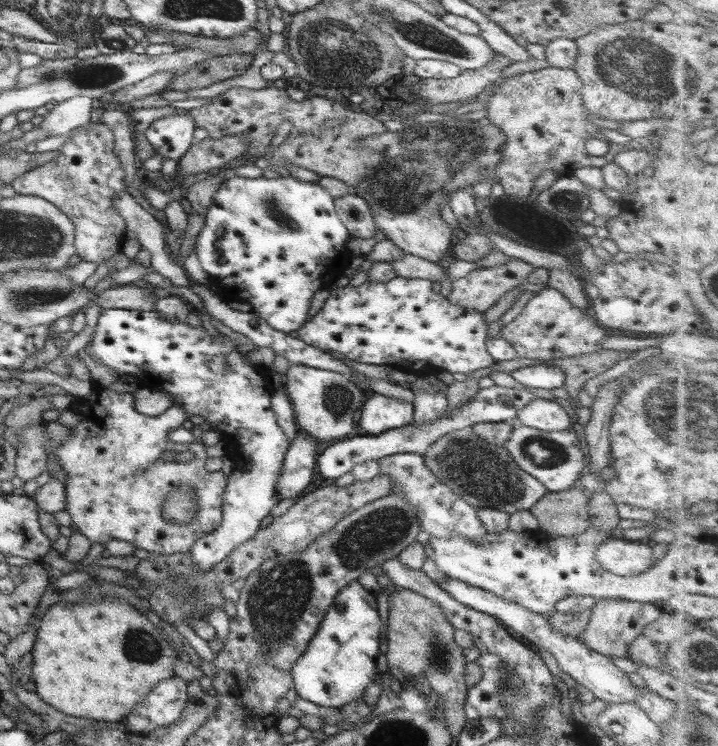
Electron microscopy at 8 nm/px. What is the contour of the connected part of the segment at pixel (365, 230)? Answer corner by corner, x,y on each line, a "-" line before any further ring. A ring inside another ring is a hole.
343,194
334,198
334,208
349,237
373,238
377,226
373,222
370,205
356,194

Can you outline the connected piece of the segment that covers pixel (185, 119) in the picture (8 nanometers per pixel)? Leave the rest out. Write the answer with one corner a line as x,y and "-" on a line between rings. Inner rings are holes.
183,112
154,121
143,134
162,160
178,161
194,141
192,136
195,129
193,120
187,112

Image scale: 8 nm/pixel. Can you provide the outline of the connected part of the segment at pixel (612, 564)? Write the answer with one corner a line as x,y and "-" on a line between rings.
616,536
607,539
595,550
598,567
616,576
638,576
651,568
658,559
659,547
647,548
645,544
623,541

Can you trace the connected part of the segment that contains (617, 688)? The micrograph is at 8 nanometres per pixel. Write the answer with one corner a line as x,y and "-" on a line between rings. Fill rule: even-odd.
448,577
439,583
438,586
445,590
452,600
459,602
459,604
467,608
497,619
503,627
507,626
513,632
520,634
523,640
529,640
536,648
544,649
557,661
557,666
559,666
561,671
569,674
572,678
571,680
575,680
578,685
585,686
595,699
601,699
606,703
619,704
621,702
633,702
633,698
637,698
638,688
633,687
627,675
617,669
609,657
588,650
583,643
577,641
576,637
569,637
559,633
559,631
555,631
549,625
547,616
531,613
531,611
527,611
526,608
520,607
515,603
506,602
491,595
489,592
484,592
479,588
465,585
463,582
458,582

